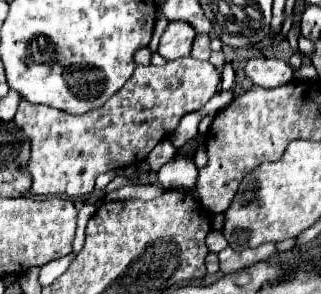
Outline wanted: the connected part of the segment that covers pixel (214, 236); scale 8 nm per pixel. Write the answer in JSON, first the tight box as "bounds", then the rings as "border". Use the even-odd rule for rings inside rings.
{"bounds":[206,230,228,252],"border":[[[210,230],[210,234],[206,236],[206,246],[208,246],[208,250],[212,252],[212,250],[222,250],[224,246],[228,246],[228,242],[222,238],[222,232]],[[214,246],[216,246],[216,248],[214,248]]]}

